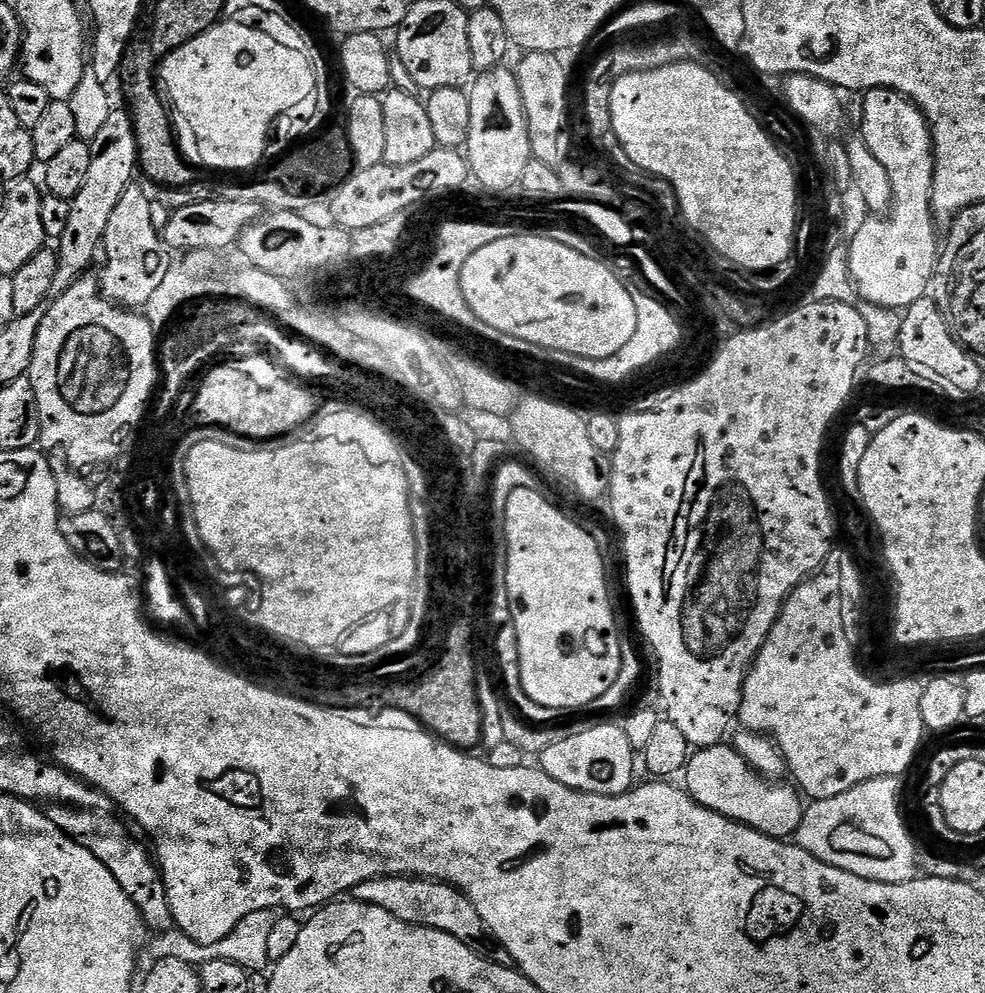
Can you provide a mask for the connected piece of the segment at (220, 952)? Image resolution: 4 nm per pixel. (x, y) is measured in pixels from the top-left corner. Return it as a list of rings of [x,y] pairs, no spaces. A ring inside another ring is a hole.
[[[273,909],[254,911],[252,914],[242,918],[238,926],[230,934],[226,935],[225,938],[210,944],[194,942],[189,935],[177,928],[161,931],[153,937],[155,939],[150,944],[150,960],[156,963],[164,961],[166,958],[176,958],[180,962],[186,962],[195,968],[209,964],[212,961],[224,960],[242,966],[249,973],[264,972],[271,963],[267,953],[267,942],[276,917],[277,913]]]

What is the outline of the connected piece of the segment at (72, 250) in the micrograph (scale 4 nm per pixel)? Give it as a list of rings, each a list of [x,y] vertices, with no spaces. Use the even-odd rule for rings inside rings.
[[[114,110],[110,118],[106,118],[102,130],[91,140],[92,153],[90,154],[90,170],[86,174],[86,186],[78,190],[76,197],[72,199],[70,219],[66,230],[58,242],[58,274],[54,274],[54,286],[52,296],[58,297],[66,294],[74,282],[78,282],[81,276],[89,271],[92,263],[97,263],[98,253],[101,251],[106,226],[110,222],[110,214],[114,206],[118,206],[118,198],[133,183],[138,172],[136,158],[136,131],[132,125],[132,117],[127,111]]]

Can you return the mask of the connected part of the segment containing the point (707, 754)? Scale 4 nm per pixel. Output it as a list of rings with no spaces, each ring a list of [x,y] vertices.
[[[727,743],[693,751],[688,758],[688,767],[682,773],[686,791],[702,806],[750,826],[775,840],[795,837],[804,817],[805,801],[795,787],[773,782],[756,771]]]

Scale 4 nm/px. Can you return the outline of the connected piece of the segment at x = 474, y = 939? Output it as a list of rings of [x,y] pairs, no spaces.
[[[383,876],[370,878],[370,882],[362,882],[354,886],[351,899],[378,906],[386,910],[386,914],[394,914],[407,924],[422,926],[430,930],[442,930],[442,934],[450,934],[450,938],[458,938],[462,946],[470,946],[474,954],[486,958],[492,964],[501,964],[507,968],[516,968],[514,958],[510,958],[510,950],[494,938],[494,934],[482,922],[482,914],[474,910],[474,902],[466,894],[462,894],[452,884],[443,884],[441,880],[425,880],[423,876]]]

